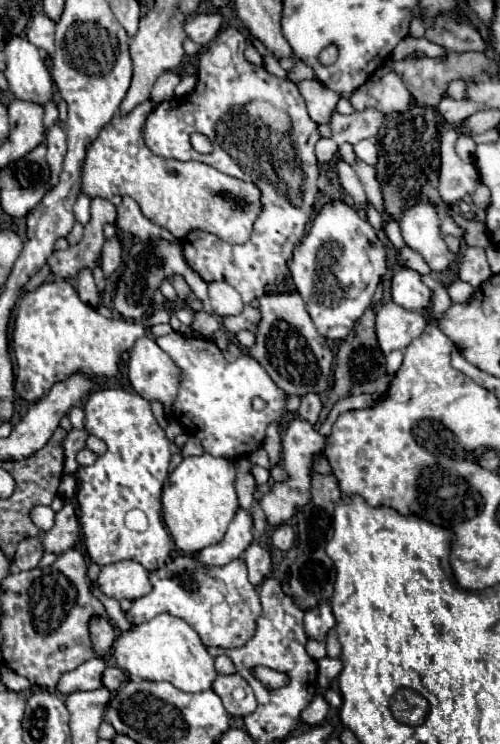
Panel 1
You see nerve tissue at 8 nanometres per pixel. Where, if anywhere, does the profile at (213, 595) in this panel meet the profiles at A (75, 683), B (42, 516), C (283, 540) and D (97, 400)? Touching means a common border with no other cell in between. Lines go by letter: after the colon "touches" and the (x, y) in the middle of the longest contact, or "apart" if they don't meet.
A: apart
B: apart
C: apart
D: touches (161, 566)

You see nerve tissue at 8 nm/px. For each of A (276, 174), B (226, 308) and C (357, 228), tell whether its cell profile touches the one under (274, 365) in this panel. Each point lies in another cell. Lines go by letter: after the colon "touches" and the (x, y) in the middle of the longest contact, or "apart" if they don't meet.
A: touches (260, 320)
B: apart
C: touches (311, 318)

